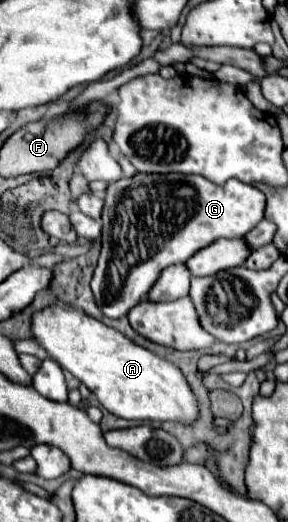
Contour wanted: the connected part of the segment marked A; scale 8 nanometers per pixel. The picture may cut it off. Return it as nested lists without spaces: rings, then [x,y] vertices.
[[[48,307],[32,317],[32,335],[48,355],[80,379],[116,417],[140,421],[174,421],[194,425],[200,417],[198,397],[172,361],[136,345],[116,329],[88,317],[74,307]]]

